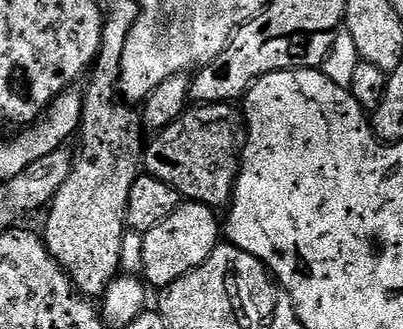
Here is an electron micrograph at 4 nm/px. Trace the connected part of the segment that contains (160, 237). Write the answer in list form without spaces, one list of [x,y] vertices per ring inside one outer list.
[[[182,202],[179,203],[176,210],[172,210],[172,214],[168,214],[168,218],[164,218],[164,222],[160,222],[150,232],[145,233],[142,272],[144,273],[145,283],[151,289],[161,290],[166,288],[172,282],[176,282],[176,278],[196,270],[196,266],[200,266],[200,262],[204,262],[204,258],[208,258],[208,254],[212,254],[212,250],[218,247],[220,243],[220,220],[219,217],[217,220],[214,216],[217,216],[215,209],[208,207],[206,204]]]

